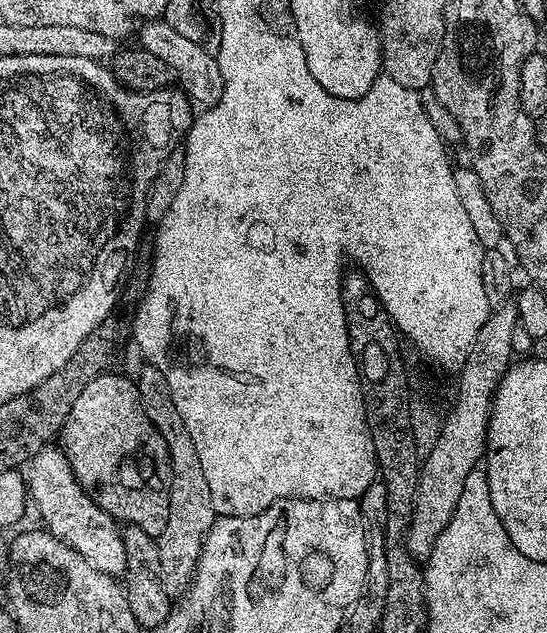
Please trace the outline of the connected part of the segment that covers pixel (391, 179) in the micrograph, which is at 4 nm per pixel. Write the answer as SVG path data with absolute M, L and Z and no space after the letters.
M222 20L222 41L217 50L217 60L225 80L223 86L223 96L218 104L213 106L212 110L199 111L193 117L190 125L190 131L186 133L184 141L184 151L186 161L184 162L184 182L168 210L168 214L157 225L158 233L154 236L154 265L150 268L150 285L146 288L146 293L142 296L142 301L138 304L138 313L134 316L134 340L138 343L138 348L142 351L142 356L147 365L156 367L160 374L168 382L168 390L172 394L172 402L176 406L176 411L180 413L180 418L184 418L184 426L192 438L192 446L196 446L196 454L200 462L200 470L204 470L204 479L208 482L208 494L212 494L212 506L219 517L224 516L255 516L260 514L268 506L272 506L276 500L299 500L301 498L325 498L327 500L349 500L351 498L360 498L366 493L367 488L376 480L376 461L374 458L374 447L368 439L369 426L366 421L366 403L360 398L360 385L358 383L358 367L354 361L354 355L350 349L350 339L348 338L348 322L346 321L346 311L342 301L342 278L344 267L342 263L347 263L346 252L338 252L338 220L418 220L418 236L424 232L466 232L466 224L470 225L470 232L475 230L472 220L468 217L466 203L463 194L454 192L454 172L450 169L450 160L446 157L448 151L438 134L436 126L429 121L429 114L425 112L419 93L412 88L400 86L390 76L379 75L377 82L358 100L345 100L336 98L312 78L312 74L306 65L306 55L300 46L300 42L293 35L280 32L271 32L270 28L264 25L258 28L258 20Z

